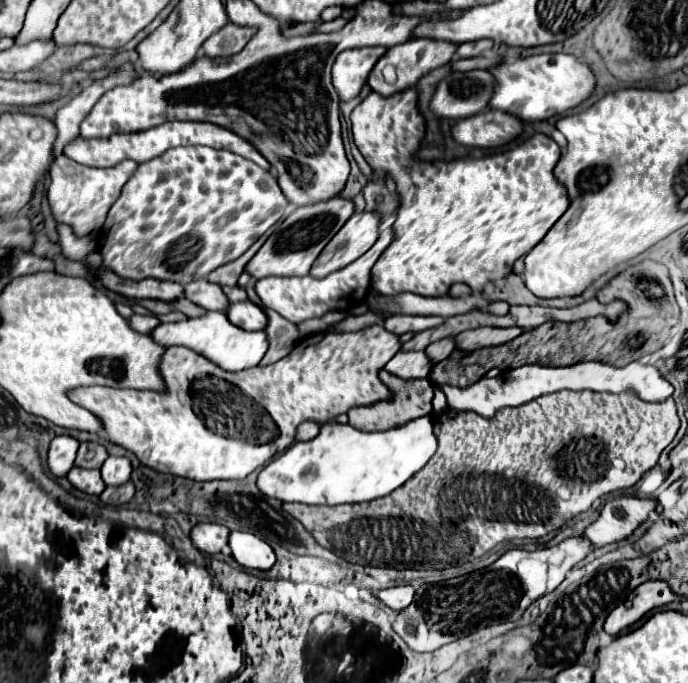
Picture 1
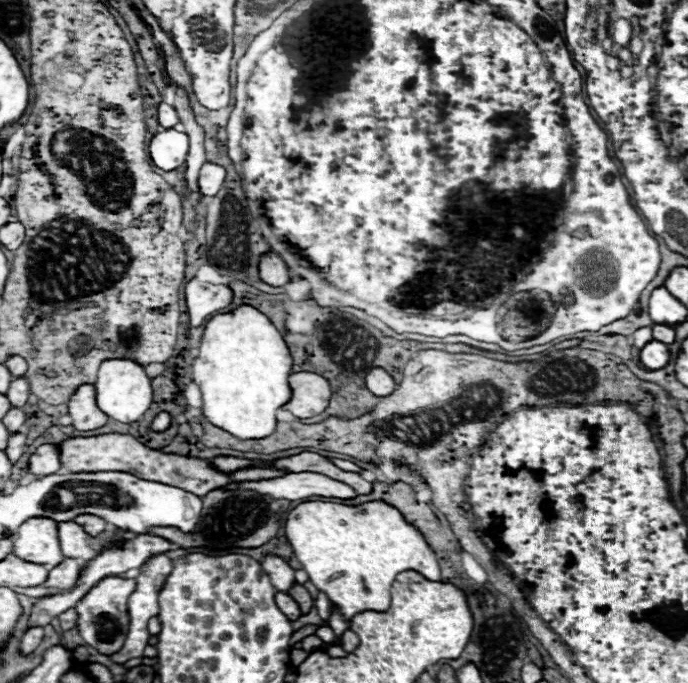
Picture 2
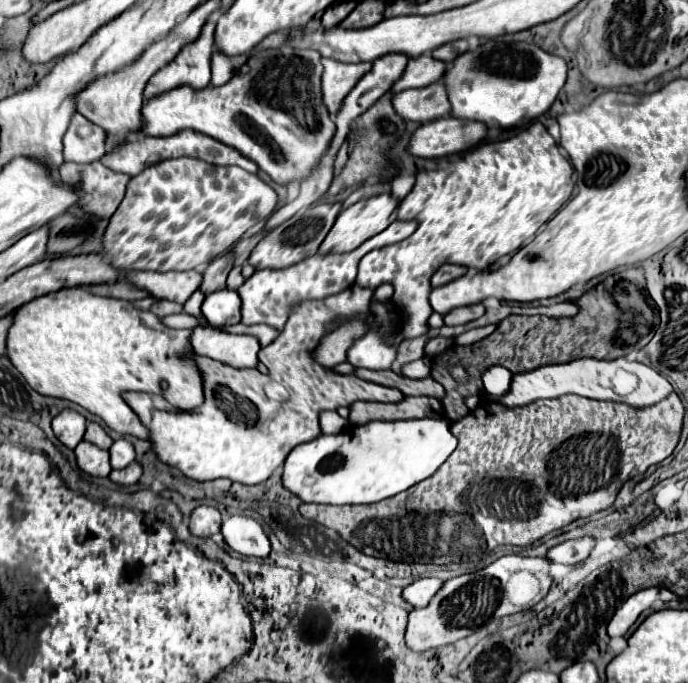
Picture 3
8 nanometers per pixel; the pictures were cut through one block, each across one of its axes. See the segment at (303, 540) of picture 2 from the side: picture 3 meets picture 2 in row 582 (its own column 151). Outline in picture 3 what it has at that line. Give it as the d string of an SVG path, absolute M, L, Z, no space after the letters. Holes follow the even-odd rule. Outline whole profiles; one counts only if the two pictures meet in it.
M64 288L48 296L40 296L20 310L16 310L14 322L8 328L6 356L12 366L22 374L26 384L42 396L62 398L86 408L90 414L106 422L106 426L118 434L130 434L136 438L148 438L148 430L140 424L138 416L124 404L120 392L154 392L162 394L174 408L192 410L202 404L202 376L198 368L180 358L190 348L190 330L172 330L166 328L158 316L152 312L136 310L132 302L102 298L84 288Z

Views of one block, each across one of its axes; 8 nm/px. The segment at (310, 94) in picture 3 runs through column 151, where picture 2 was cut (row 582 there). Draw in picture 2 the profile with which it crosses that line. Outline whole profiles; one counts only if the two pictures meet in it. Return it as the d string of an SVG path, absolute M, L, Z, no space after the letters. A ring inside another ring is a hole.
M104 578L104 582L96 584L76 604L78 630L80 630L80 636L86 640L88 646L96 648L100 654L106 654L106 656L116 654L124 646L128 622L130 622L128 598L134 590L136 590L136 580L132 580L132 578Z

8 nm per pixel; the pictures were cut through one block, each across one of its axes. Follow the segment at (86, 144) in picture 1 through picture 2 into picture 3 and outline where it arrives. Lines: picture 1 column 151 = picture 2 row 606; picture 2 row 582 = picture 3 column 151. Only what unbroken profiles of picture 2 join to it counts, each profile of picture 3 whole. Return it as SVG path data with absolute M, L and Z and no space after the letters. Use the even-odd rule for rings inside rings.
M182 130L182 132L176 132L176 136L162 136L162 138L154 138L154 136L144 136L144 138L136 138L136 140L128 140L128 142L122 142L118 144L118 148L112 148L110 152L106 152L102 156L102 164L108 166L110 170L114 172L122 172L122 174L128 174L128 176L134 176L138 172L142 172L146 166L150 164L158 164L160 160L166 160L166 158L180 158L180 156L198 156L200 160L208 160L212 164L236 164L248 172L258 172L258 164L248 160L246 156L242 156L238 150L218 142L216 138L210 138L210 136L204 136L202 132L192 132L192 130Z

